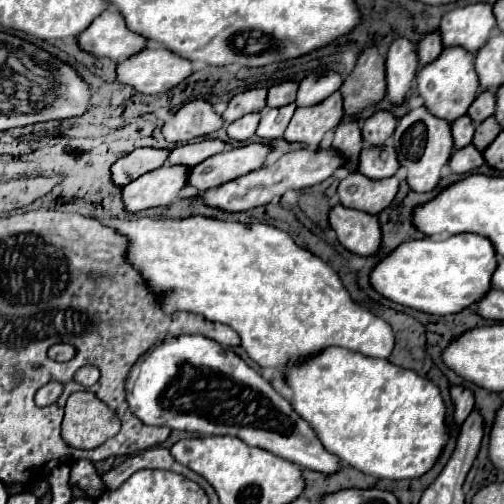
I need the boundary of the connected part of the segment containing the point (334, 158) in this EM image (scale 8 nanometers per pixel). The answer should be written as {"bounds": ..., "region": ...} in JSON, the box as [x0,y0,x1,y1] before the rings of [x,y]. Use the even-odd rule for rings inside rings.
{"bounds":[199,149,343,213],"region":[[[297,149],[287,155],[283,155],[275,165],[271,167],[261,167],[257,171],[251,171],[243,177],[237,177],[229,183],[223,183],[215,189],[207,189],[199,193],[203,203],[207,207],[215,207],[221,211],[229,213],[239,213],[239,211],[249,211],[261,205],[271,203],[275,197],[281,197],[289,189],[307,189],[313,187],[327,177],[331,177],[339,167],[343,167],[341,155],[337,155],[333,149],[319,149],[319,151],[309,151],[309,149]]]}

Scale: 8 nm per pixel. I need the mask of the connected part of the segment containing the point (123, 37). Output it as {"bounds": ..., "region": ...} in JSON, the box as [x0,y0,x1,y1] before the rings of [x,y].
{"bounds":[79,7,149,61],"region":[[[109,7],[91,23],[91,27],[87,27],[79,35],[79,43],[89,53],[117,61],[143,51],[149,39],[143,39],[143,35],[135,35],[135,31],[127,31],[119,9]]]}

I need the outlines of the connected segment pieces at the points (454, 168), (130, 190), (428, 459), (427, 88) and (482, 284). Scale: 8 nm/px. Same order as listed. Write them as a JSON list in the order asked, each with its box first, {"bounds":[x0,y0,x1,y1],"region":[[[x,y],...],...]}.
[{"bounds":[449,145,485,175],"region":[[[467,145],[465,149],[455,149],[453,157],[449,161],[451,173],[457,173],[457,175],[467,175],[481,165],[485,165],[483,153],[477,151],[473,145]]]},{"bounds":[123,165,187,213],"region":[[[163,165],[141,175],[123,187],[123,207],[129,213],[141,213],[151,207],[171,205],[187,183],[187,167]]]},{"bounds":[287,347,449,479],"region":[[[329,347],[307,363],[291,365],[287,385],[293,389],[293,409],[315,429],[323,447],[377,479],[423,477],[449,441],[447,407],[439,387],[387,359]]]},{"bounds":[417,47,479,123],"region":[[[445,47],[437,61],[419,69],[417,93],[425,99],[425,107],[429,113],[447,119],[449,123],[459,119],[459,115],[467,115],[467,107],[471,107],[475,95],[479,95],[479,79],[473,61],[475,57],[471,57],[471,53],[461,47]]]},{"bounds":[371,233,499,315],"region":[[[461,233],[443,241],[407,241],[387,255],[371,273],[373,287],[387,299],[433,315],[453,315],[475,305],[491,291],[491,275],[497,271],[499,255],[495,245],[481,235]]]}]

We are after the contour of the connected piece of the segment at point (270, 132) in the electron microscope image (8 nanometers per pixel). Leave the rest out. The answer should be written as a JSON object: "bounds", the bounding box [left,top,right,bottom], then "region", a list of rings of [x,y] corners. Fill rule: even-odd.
{"bounds":[257,105,297,139],"region":[[[285,105],[279,109],[269,109],[261,115],[261,123],[257,129],[257,135],[261,139],[283,139],[283,131],[287,129],[287,123],[291,121],[291,115],[295,113],[297,105]]]}

